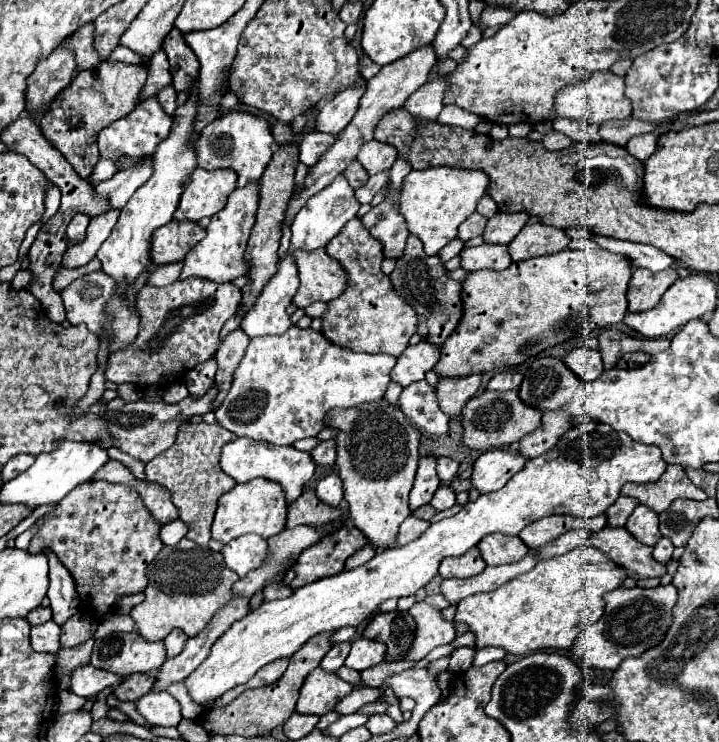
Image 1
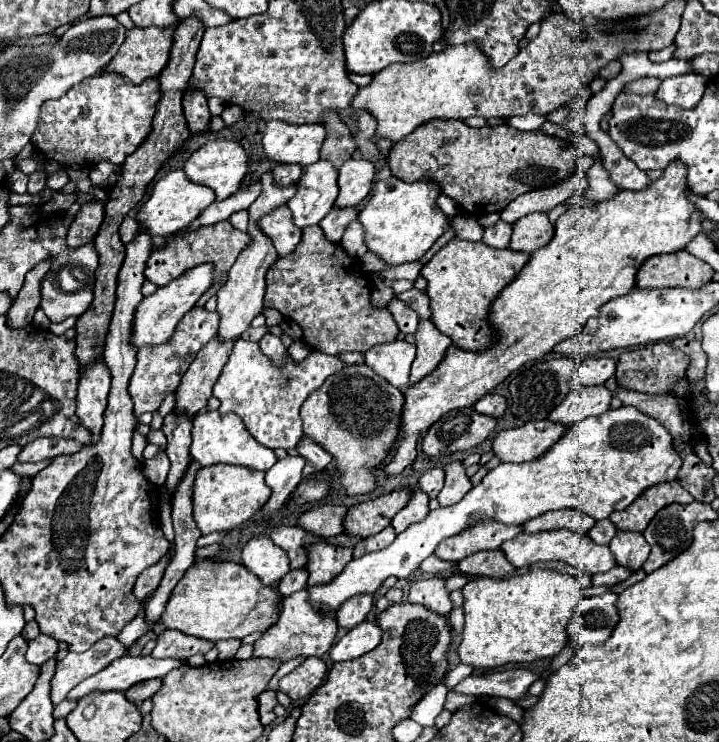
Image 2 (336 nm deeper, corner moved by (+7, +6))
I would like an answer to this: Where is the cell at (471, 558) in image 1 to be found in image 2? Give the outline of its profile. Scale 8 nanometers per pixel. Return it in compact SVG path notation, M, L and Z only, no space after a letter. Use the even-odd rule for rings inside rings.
M480 520L474 528L468 528L466 532L460 532L458 536L452 536L450 540L444 540L436 548L436 556L440 560L448 562L460 562L466 556L480 552L480 550L496 550L502 542L518 536L522 532L520 526L504 526L504 524L490 524Z

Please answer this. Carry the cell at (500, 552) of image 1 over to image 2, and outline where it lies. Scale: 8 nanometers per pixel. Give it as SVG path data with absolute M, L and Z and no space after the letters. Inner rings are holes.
M486 550L468 556L458 562L460 572L464 574L484 574L484 576L506 576L514 572L514 566L506 560L502 550Z

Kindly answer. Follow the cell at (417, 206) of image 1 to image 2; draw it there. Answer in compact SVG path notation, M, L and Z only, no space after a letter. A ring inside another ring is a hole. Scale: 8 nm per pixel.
M396 176L378 180L374 184L372 200L358 216L358 220L366 228L368 250L376 252L384 262L392 266L422 258L450 224L450 218L436 204L436 198L440 194L442 190L434 180L418 180L412 184Z

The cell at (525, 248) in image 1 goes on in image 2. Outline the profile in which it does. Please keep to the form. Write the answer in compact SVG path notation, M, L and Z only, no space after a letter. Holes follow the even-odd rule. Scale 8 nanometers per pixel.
M546 212L528 214L520 218L512 228L514 228L514 234L512 234L510 248L518 252L528 252L528 254L550 244L554 236L554 226L548 220Z

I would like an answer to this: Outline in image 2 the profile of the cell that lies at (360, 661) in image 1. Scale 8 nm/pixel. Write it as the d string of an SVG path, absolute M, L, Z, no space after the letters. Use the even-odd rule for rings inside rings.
M372 620L360 622L356 628L346 632L340 642L336 642L330 648L330 658L332 662L344 662L344 660L354 660L360 658L362 654L374 650L380 644L380 628Z

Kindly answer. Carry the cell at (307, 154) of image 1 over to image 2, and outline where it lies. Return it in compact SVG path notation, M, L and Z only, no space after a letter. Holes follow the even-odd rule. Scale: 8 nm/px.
M274 164L274 168L272 168L274 182L278 182L282 186L298 182L300 174L302 174L302 166L300 164Z

